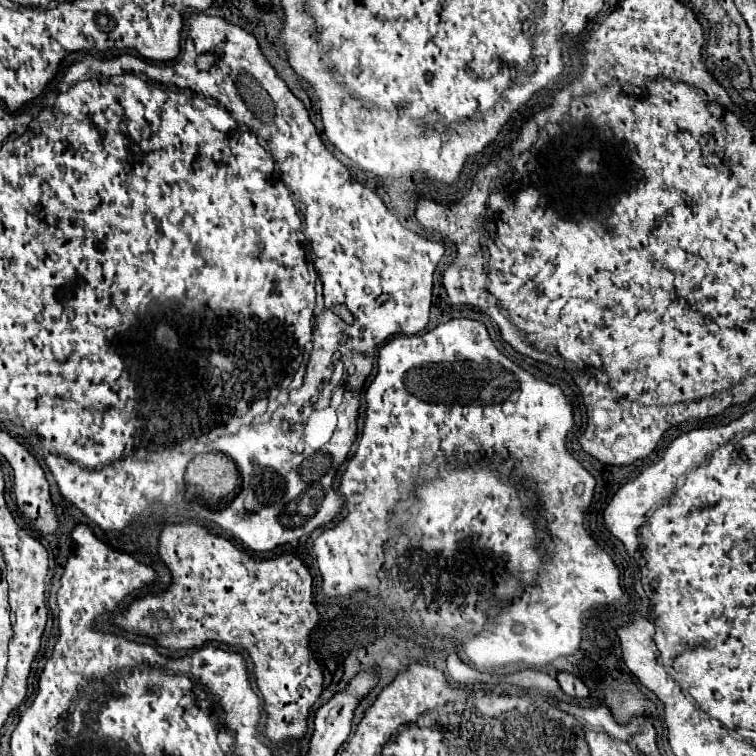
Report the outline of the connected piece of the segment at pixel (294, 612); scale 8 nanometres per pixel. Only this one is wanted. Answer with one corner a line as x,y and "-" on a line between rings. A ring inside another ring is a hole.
197,523
165,525
159,539
159,555
173,573
173,585
169,587
169,591
148,592
136,597
125,613
116,616
112,614
111,622
121,625
127,631
149,635
155,638
159,646
170,651
201,647
205,641
219,641
247,649
255,663
253,673
265,701
265,735
277,743
283,739
303,737
303,733
307,731
309,709
321,695
323,673
309,651
309,633
317,625
319,613
311,595
311,575
301,563
301,559
294,555
281,555
255,561
247,552
233,547
225,537
211,535
205,527
-
157,611
167,613
165,623
163,617
149,617
149,613

